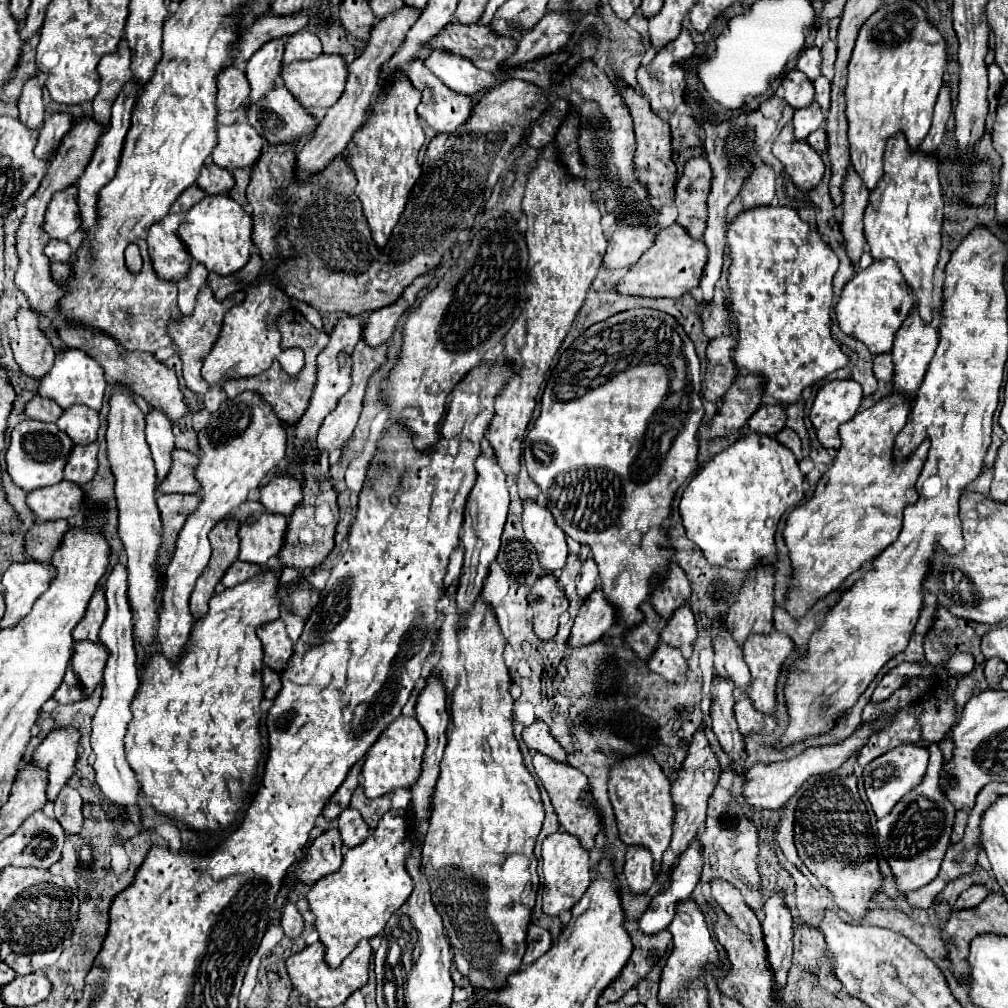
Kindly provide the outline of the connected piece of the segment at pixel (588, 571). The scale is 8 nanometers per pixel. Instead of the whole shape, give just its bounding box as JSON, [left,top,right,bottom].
[578,558,598,600]

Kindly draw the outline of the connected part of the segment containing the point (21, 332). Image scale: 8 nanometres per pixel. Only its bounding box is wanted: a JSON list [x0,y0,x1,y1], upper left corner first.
[12,306,54,378]

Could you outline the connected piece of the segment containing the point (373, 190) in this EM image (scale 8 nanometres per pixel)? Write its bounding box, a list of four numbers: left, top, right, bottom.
[350,74,424,248]

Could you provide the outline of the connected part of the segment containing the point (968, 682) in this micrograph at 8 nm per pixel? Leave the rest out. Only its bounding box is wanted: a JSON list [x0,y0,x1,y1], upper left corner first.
[954,666,988,720]

